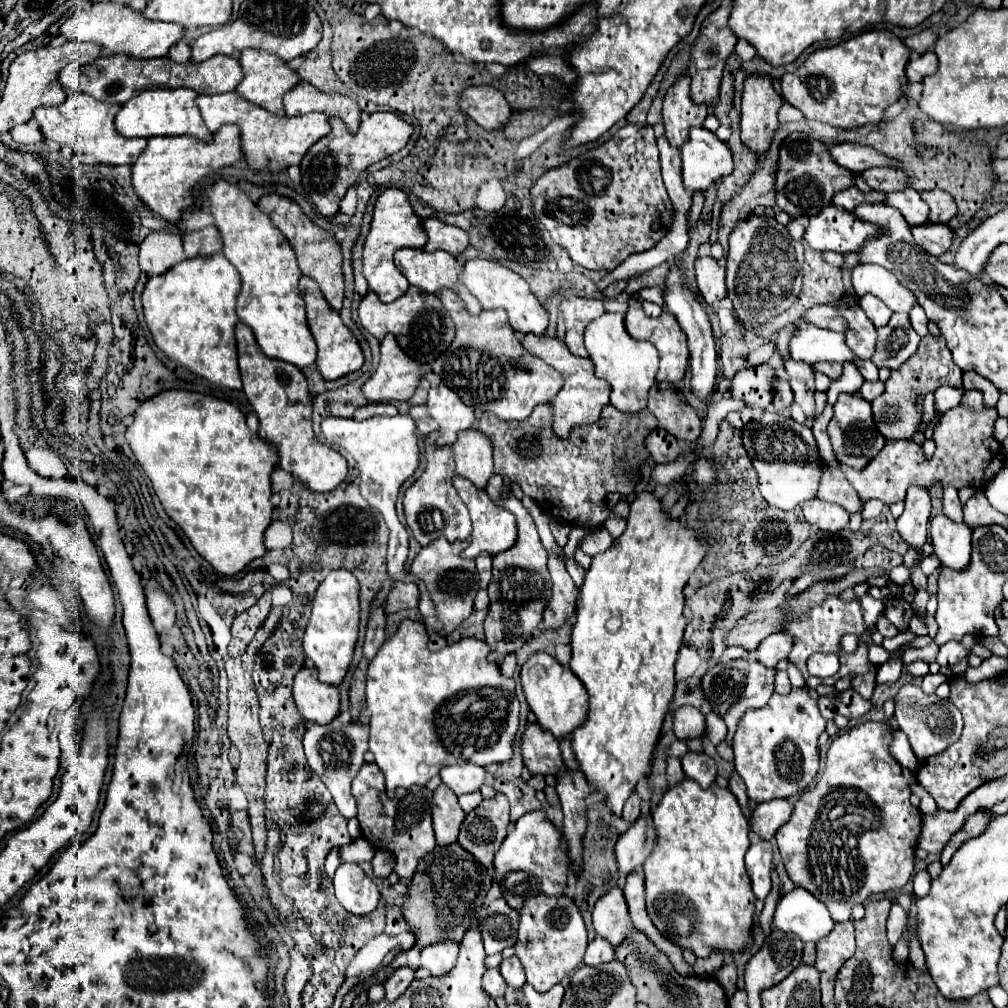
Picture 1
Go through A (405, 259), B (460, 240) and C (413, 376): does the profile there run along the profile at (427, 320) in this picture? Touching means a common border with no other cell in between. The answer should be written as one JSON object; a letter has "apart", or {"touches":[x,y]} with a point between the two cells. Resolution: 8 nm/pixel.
{"A":{"touches":[422,289]},"B":"apart","C":{"touches":[401,347]}}

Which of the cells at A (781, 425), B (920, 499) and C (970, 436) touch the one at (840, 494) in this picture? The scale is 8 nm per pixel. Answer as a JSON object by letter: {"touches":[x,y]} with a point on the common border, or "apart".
{"A":{"touches":[820,459]},"B":"apart","C":{"touches":[852,485]}}

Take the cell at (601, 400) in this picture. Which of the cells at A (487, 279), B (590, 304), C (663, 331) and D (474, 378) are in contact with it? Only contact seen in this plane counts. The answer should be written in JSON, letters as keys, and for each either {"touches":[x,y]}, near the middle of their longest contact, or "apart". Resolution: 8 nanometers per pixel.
{"A":{"touches":[533,333]},"B":{"touches":[573,353]},"C":"apart","D":{"touches":[545,363]}}

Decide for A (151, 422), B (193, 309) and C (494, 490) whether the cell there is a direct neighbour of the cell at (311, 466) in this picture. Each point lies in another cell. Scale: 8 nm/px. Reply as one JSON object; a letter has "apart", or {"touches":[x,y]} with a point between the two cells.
{"A":{"touches":[272,444]},"B":{"touches":[237,355]},"C":"apart"}

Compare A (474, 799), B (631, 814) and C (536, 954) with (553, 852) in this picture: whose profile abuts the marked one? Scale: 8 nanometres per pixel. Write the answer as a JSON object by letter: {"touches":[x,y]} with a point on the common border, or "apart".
{"A":"apart","B":"apart","C":{"touches":[541,894]}}

